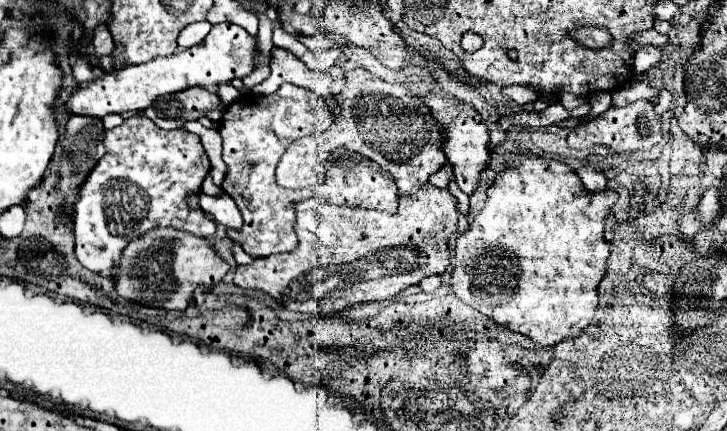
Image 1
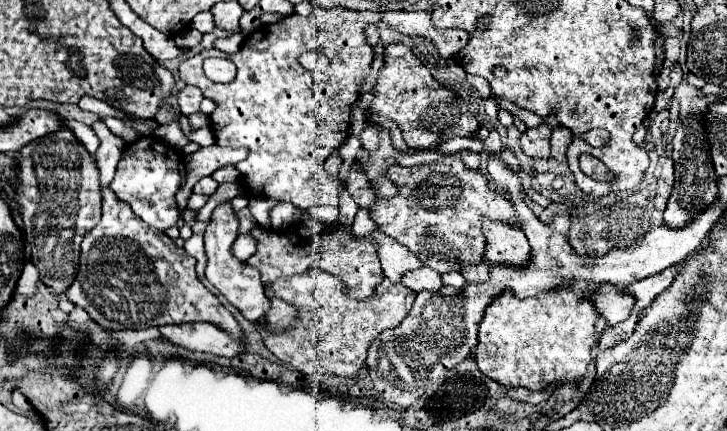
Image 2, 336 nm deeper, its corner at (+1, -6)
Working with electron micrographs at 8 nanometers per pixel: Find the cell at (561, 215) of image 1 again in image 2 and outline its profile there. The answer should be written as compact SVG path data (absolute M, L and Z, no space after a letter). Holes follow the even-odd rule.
M549 290L543 294L537 294L535 298L517 300L511 292L501 294L495 302L491 302L485 310L485 316L479 326L479 344L475 348L475 362L479 370L489 376L491 380L503 384L505 388L529 388L529 390L545 390L549 386L559 386L567 382L579 382L589 362L593 360L593 346L597 342L595 334L595 322L597 312L591 302L585 302L585 298L571 296L573 290Z

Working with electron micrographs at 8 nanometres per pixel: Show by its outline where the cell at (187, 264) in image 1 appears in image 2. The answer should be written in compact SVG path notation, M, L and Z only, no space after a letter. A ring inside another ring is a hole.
M97 120L91 128L101 142L95 160L101 180L103 214L101 222L83 238L79 274L65 294L67 300L83 308L99 326L107 330L143 330L163 324L209 322L241 340L243 330L237 320L219 304L217 296L213 296L197 280L197 260L183 248L177 248L171 254L171 238L165 232L157 232L157 228L149 228L143 220L137 220L129 204L117 200L115 192L109 188L109 182L113 180L125 144L121 138L109 132L101 120Z

